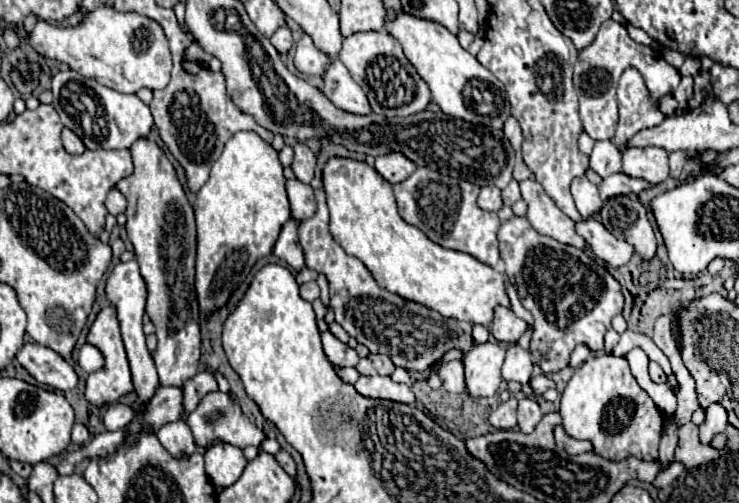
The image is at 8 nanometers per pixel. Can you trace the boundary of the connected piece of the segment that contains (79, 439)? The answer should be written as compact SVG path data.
M74 424L74 428L72 428L72 442L74 444L84 444L84 442L88 442L90 440L90 432L88 432L88 428L84 426L84 424Z

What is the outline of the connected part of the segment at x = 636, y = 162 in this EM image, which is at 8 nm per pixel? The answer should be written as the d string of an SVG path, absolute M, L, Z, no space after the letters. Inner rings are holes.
M646 146L624 152L624 174L660 184L668 178L668 152L664 148Z

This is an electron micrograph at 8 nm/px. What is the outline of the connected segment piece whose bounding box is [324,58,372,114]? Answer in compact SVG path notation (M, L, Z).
M336 58L324 74L324 96L340 110L350 114L370 114L372 108L364 90L352 80L348 68Z

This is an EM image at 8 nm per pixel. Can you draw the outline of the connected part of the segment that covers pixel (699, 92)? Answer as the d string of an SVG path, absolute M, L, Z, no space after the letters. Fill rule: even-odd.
M700 72L698 76L694 76L694 98L690 100L690 110L692 108L696 108L696 106L700 106L700 102L702 102L702 98L704 98L704 94L712 94L712 86L710 86L710 74L708 72Z

